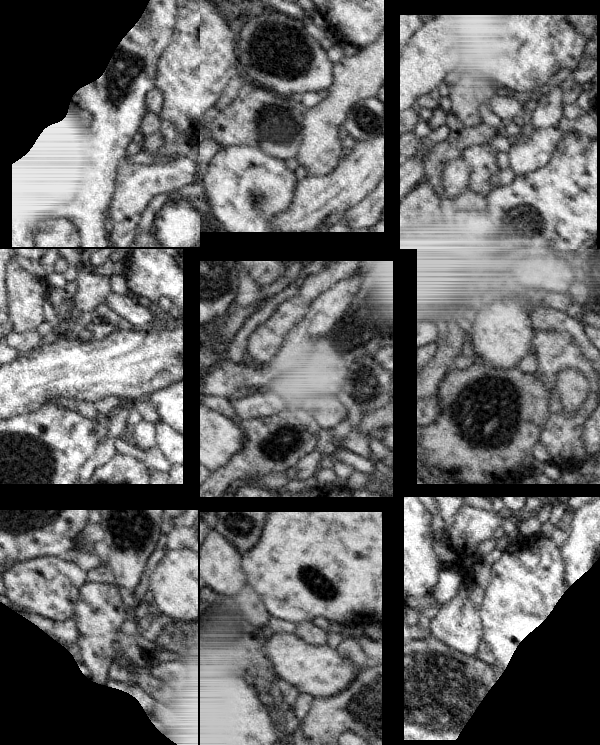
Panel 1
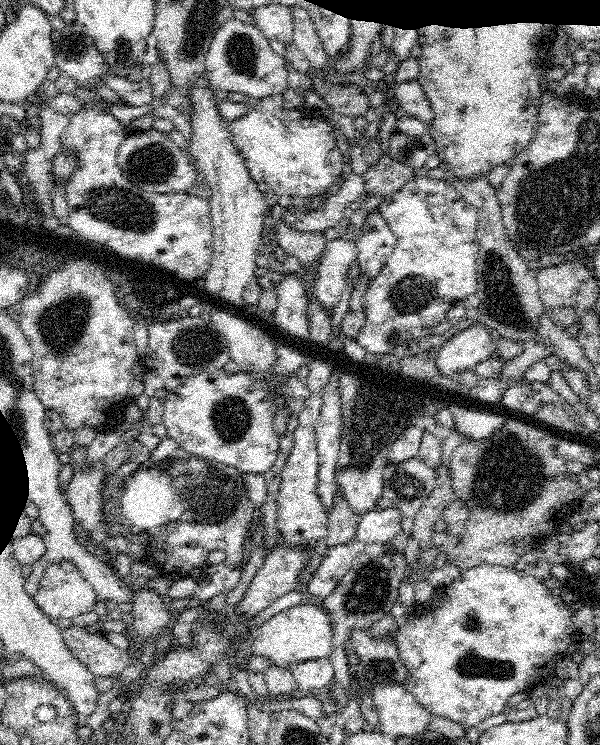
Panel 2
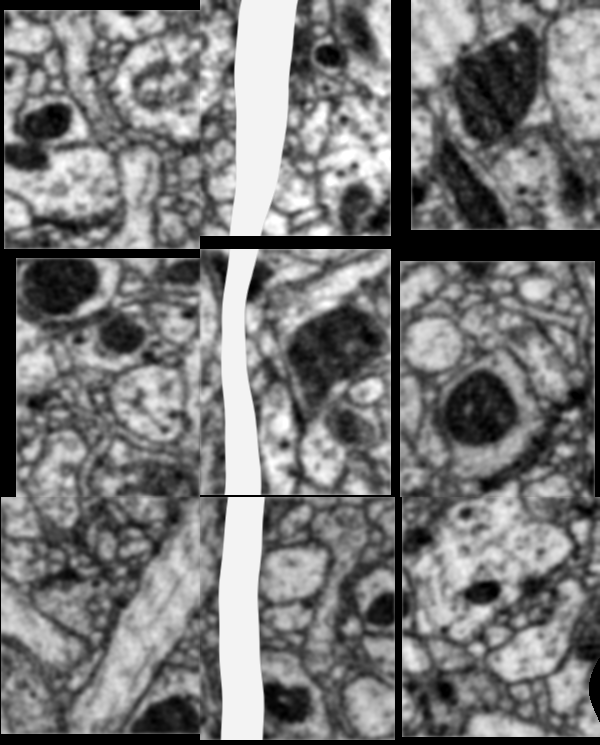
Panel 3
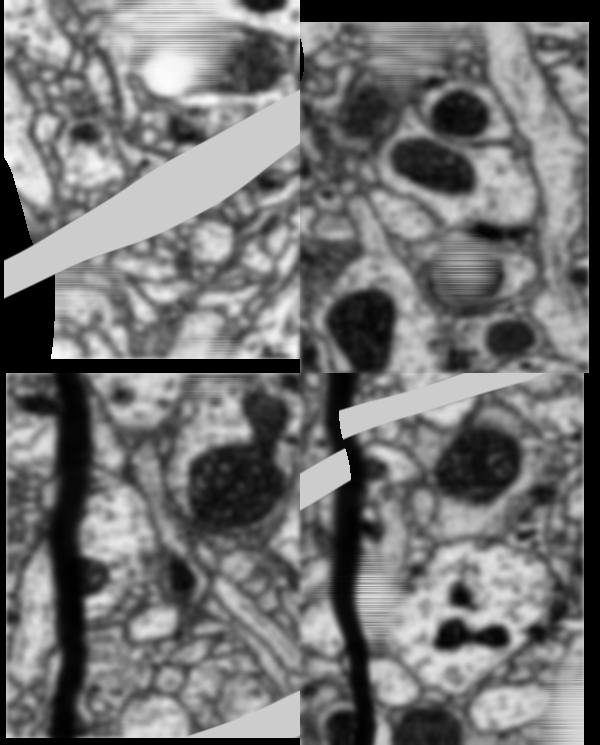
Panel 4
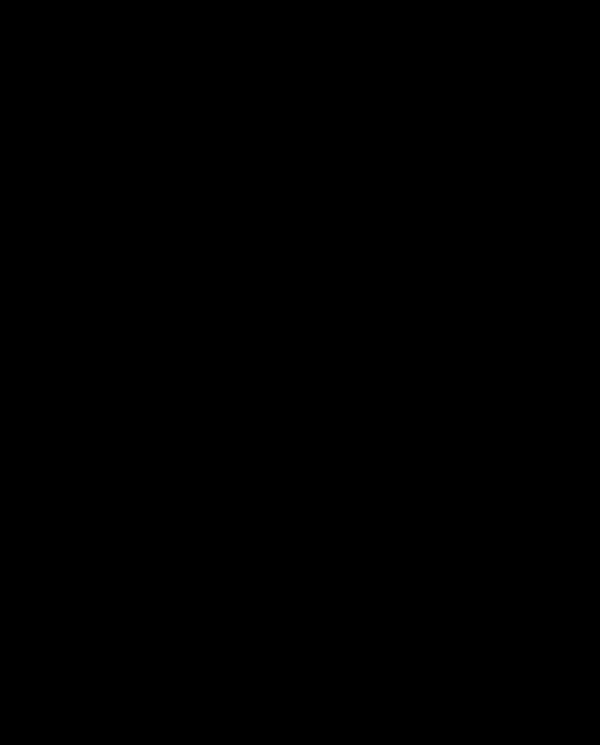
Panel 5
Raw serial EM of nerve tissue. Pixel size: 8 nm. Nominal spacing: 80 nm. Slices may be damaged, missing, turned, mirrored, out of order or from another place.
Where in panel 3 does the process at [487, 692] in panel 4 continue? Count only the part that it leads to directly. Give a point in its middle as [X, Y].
[540, 649]

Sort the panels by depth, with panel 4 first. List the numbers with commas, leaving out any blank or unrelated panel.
4, 2, 1, 3

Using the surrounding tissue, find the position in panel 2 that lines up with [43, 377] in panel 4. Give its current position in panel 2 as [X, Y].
[310, 88]

